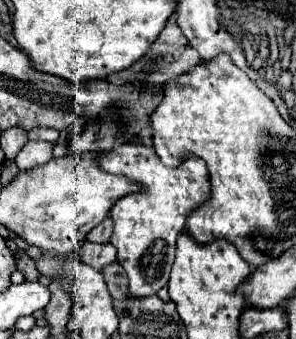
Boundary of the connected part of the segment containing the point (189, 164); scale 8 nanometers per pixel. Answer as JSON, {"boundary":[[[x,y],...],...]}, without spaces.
{"boundary":[[[127,142],[121,146],[121,154],[115,150],[97,154],[99,166],[109,174],[121,174],[141,186],[139,192],[119,198],[111,206],[111,220],[115,224],[111,244],[117,248],[117,262],[129,276],[129,290],[137,296],[157,294],[169,280],[169,270],[175,260],[175,240],[185,230],[185,218],[209,196],[207,166],[201,158],[189,154],[175,168],[161,162],[155,150],[143,142]]]}

